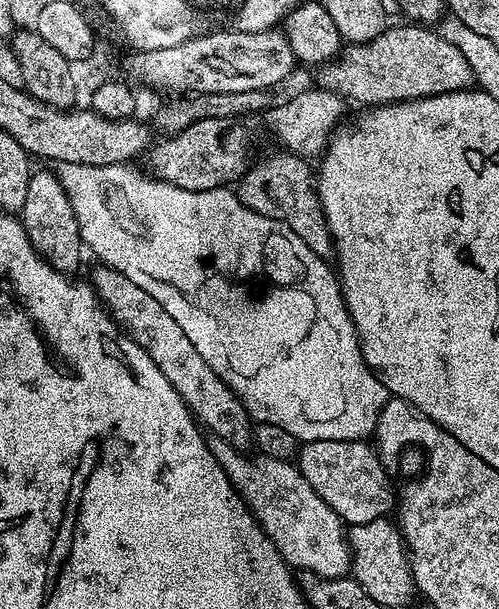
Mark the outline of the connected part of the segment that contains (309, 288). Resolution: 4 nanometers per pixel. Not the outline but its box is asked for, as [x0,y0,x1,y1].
[52,162,388,442]

